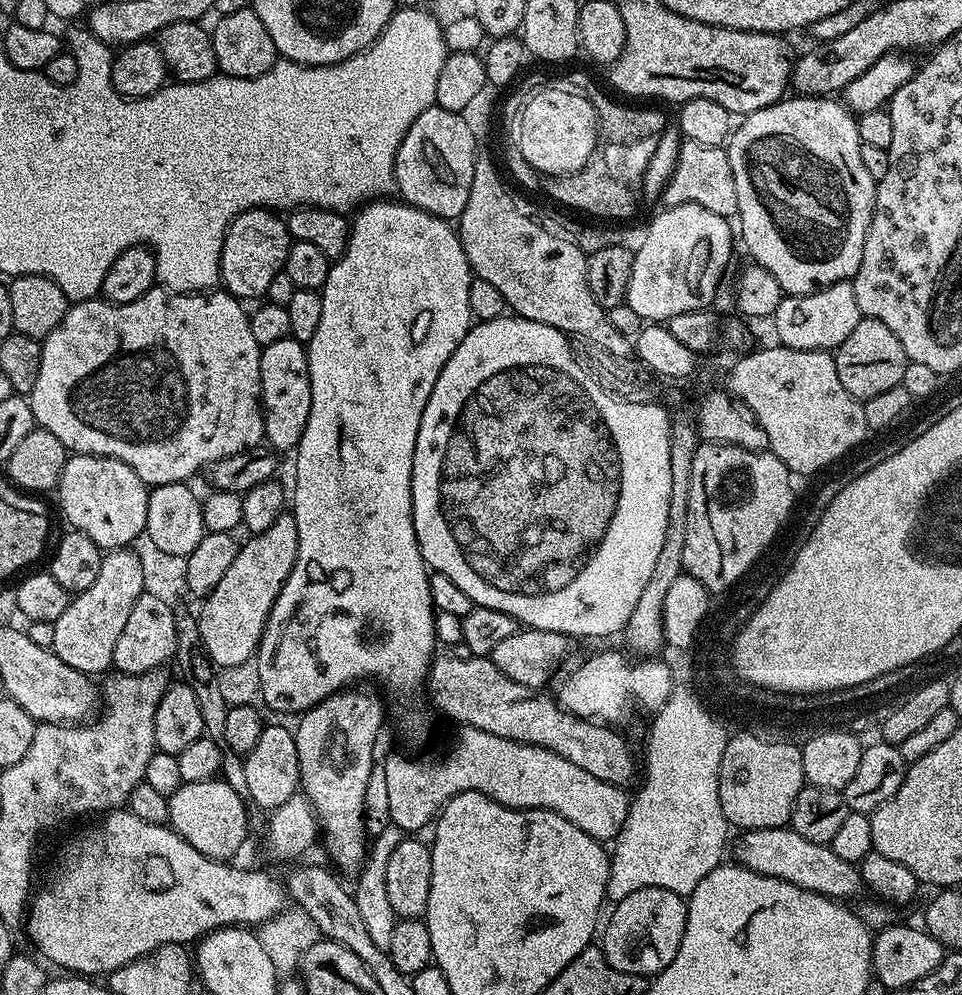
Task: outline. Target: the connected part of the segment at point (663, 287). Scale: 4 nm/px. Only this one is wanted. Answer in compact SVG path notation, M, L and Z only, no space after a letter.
M683 204L682 206L674 206L673 208L665 207L663 211L658 213L649 224L646 224L644 228L645 241L642 248L634 252L634 266L630 270L630 286L628 287L628 299L626 303L630 306L630 310L635 310L646 322L666 322L670 318L674 318L674 314L686 314L686 310L707 309L721 291L720 279L723 278L724 271L727 270L728 263L732 260L732 236L734 240L734 228L733 225L732 228L728 225L731 224L729 217L713 214L711 210L706 210L706 206L698 206L697 204Z

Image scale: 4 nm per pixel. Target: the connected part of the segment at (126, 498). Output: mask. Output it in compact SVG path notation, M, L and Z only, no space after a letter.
M72 454L64 464L62 478L58 485L60 492L60 508L75 531L94 538L94 542L102 550L115 550L135 545L135 540L145 535L146 514L148 506L149 485L138 478L138 474L126 462L118 462L105 456L90 454Z

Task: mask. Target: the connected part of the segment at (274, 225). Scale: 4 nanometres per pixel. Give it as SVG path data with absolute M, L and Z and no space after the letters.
M251 208L238 214L238 218L234 218L226 230L220 255L220 278L226 291L241 301L249 302L255 296L263 297L270 281L284 271L288 247L294 241L288 234L287 223L276 216L279 215L267 208Z

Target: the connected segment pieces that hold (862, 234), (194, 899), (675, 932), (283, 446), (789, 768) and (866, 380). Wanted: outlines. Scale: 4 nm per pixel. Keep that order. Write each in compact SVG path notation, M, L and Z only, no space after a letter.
M796 94L791 98L747 113L735 125L726 147L738 189L739 239L744 239L744 248L755 264L774 274L785 296L805 296L855 276L872 221L878 181L870 178L862 162L857 117L847 104L823 96Z
M127 810L109 811L101 820L85 840L78 841L61 858L52 881L31 897L26 913L28 936L36 943L35 951L49 965L65 968L65 973L100 978L167 944L188 946L219 928L258 926L282 912L288 902L277 877L203 856L171 827L142 822Z
M661 888L634 890L626 898L615 901L612 917L608 925L603 925L604 957L614 970L622 970L626 974L634 974L651 978L657 972L674 962L674 954L682 946L682 938L686 930L686 914L688 902L685 897Z
M291 338L274 342L260 353L260 402L264 409L264 440L277 453L291 453L300 444L306 430L306 418L310 418L312 395L310 394L310 374L308 373L308 349L301 341Z
M755 734L747 735L733 735L722 754L722 766L718 778L718 798L722 802L722 814L729 825L736 830L783 828L791 821L794 802L806 786L800 748L795 744L784 744L781 740L763 740Z
M862 318L858 326L854 326L850 338L835 349L834 355L842 386L846 386L854 399L861 402L874 398L874 394L901 387L906 366L910 363L906 350L902 350L902 342L894 338L894 330L890 330L890 326L882 326L882 322L867 318Z

